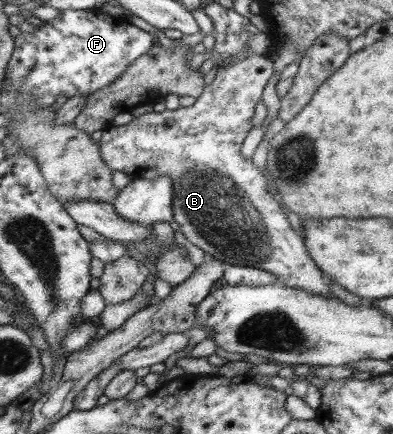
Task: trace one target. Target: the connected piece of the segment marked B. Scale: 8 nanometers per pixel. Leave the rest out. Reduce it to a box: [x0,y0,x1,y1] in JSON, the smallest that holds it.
[97,54,334,297]

